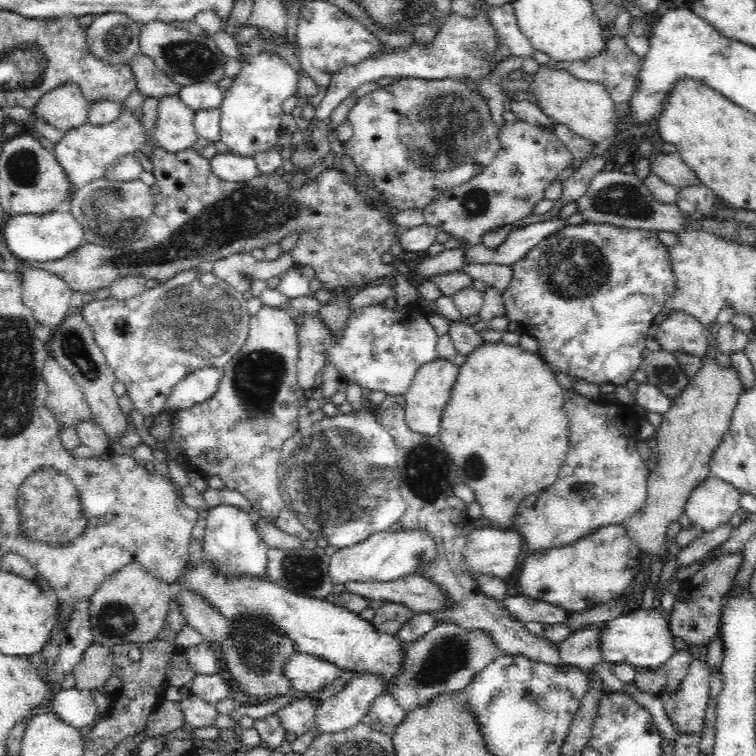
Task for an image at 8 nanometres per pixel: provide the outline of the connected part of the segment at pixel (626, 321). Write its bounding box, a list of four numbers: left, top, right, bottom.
[501,223,676,387]

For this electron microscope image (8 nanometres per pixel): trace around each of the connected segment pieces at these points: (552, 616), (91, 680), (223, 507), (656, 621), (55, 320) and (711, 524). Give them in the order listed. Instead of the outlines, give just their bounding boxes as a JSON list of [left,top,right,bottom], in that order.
[[501,594,571,626],[74,643,114,691],[202,504,269,578],[599,608,676,669],[19,266,73,330],[685,474,740,532]]

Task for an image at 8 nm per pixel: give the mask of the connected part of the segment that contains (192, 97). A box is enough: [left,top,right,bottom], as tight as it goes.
[177,82,223,112]

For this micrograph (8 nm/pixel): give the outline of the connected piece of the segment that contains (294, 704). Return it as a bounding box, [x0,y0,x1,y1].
[275,695,318,736]

